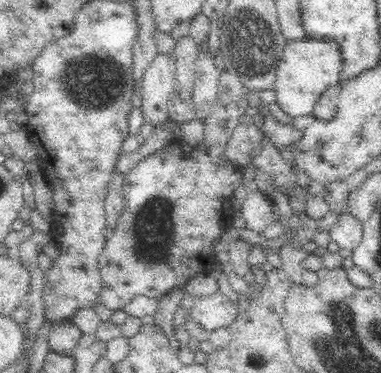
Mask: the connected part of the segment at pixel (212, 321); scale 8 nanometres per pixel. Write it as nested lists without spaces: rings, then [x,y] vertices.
[[[218,289],[215,293],[197,299],[191,315],[212,330],[231,325],[236,320],[239,309],[241,309],[239,302]]]

